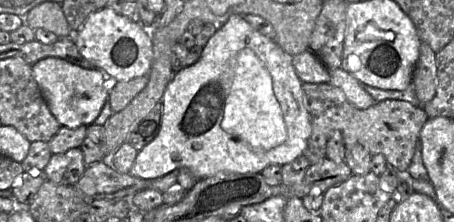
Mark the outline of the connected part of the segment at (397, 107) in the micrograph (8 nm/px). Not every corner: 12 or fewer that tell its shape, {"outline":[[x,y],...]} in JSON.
{"outline":[[303,83],[311,117],[304,152],[327,157],[333,132],[408,169],[429,119],[382,100],[358,109],[329,83]]}

